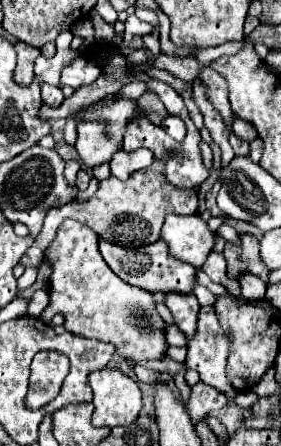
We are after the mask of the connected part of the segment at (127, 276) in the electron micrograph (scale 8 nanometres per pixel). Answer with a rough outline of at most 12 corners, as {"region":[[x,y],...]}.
{"region":[[99,240],[107,266],[147,292],[191,294],[195,266],[163,240],[123,248]]}

